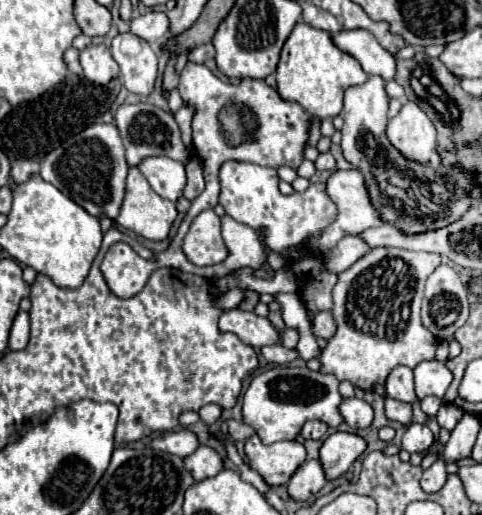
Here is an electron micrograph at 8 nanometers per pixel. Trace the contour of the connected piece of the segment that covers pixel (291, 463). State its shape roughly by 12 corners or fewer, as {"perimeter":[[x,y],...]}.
{"perimeter":[[246,440],[248,464],[268,486],[286,486],[306,460],[300,442]]}

